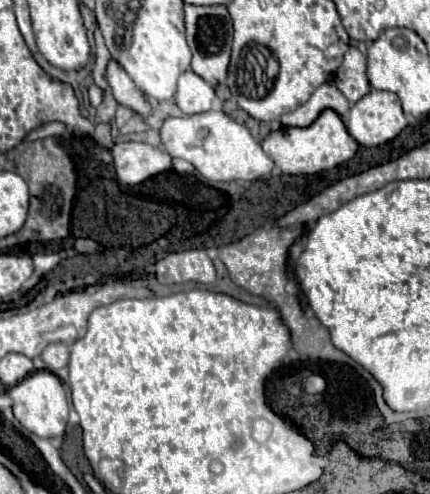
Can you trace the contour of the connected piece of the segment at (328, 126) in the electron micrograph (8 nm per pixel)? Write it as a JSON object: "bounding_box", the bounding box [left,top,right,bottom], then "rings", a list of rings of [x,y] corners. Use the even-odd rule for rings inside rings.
{"bounding_box":[262,110,362,177],"rings":[[[324,110],[318,116],[318,120],[306,128],[282,126],[280,130],[268,134],[262,140],[262,150],[274,160],[274,168],[270,170],[270,174],[264,177],[281,174],[318,174],[322,170],[330,170],[330,168],[350,160],[361,146],[362,144],[354,142],[354,138],[350,138],[350,134],[346,134],[346,126],[334,110]]]}

